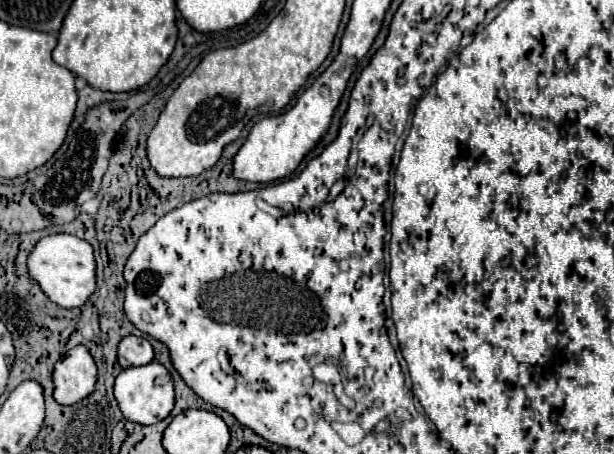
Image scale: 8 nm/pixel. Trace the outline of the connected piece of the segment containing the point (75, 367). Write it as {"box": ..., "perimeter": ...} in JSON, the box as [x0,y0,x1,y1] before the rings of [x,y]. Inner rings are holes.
{"box":[54,346,98,404],"perimeter":[[[74,346],[54,368],[54,400],[58,404],[76,404],[94,392],[98,368],[86,346]]]}

